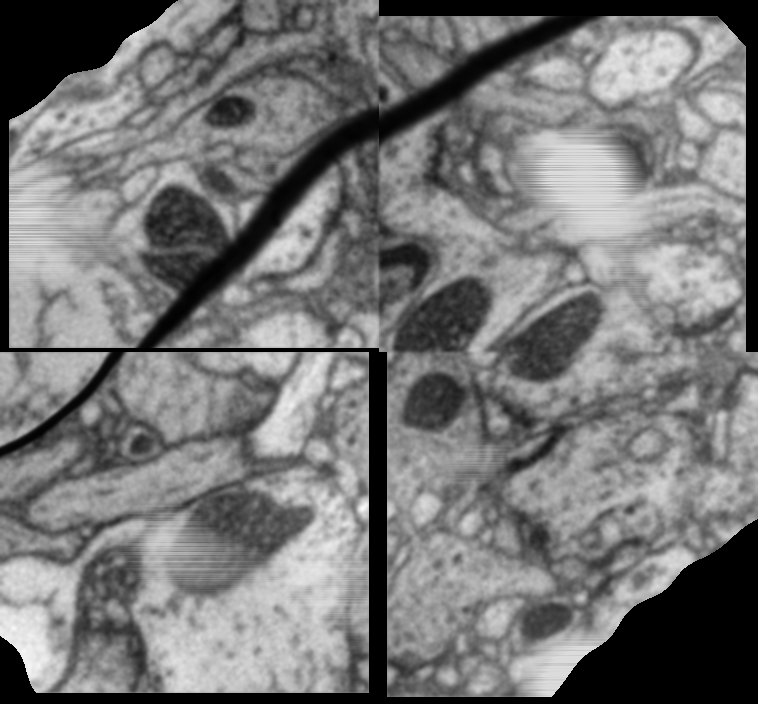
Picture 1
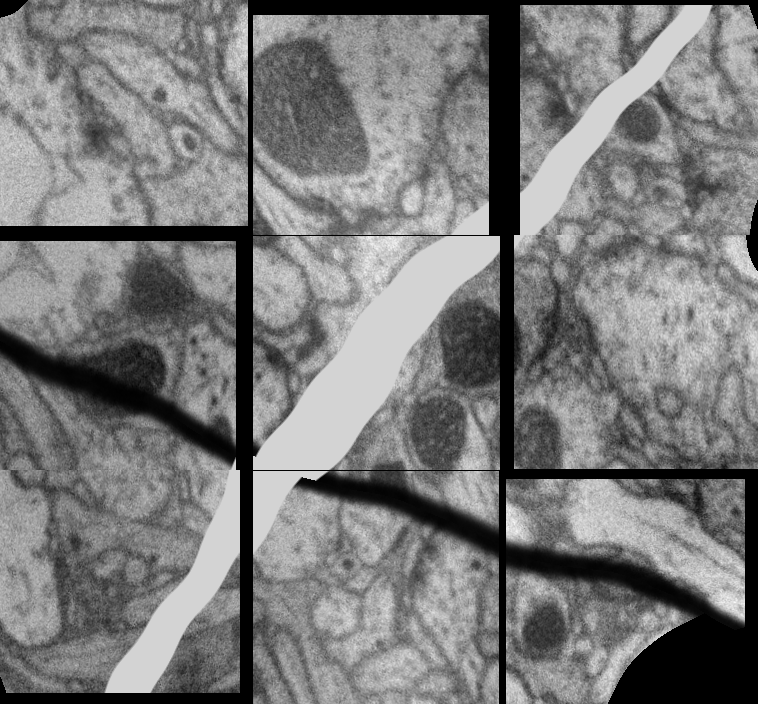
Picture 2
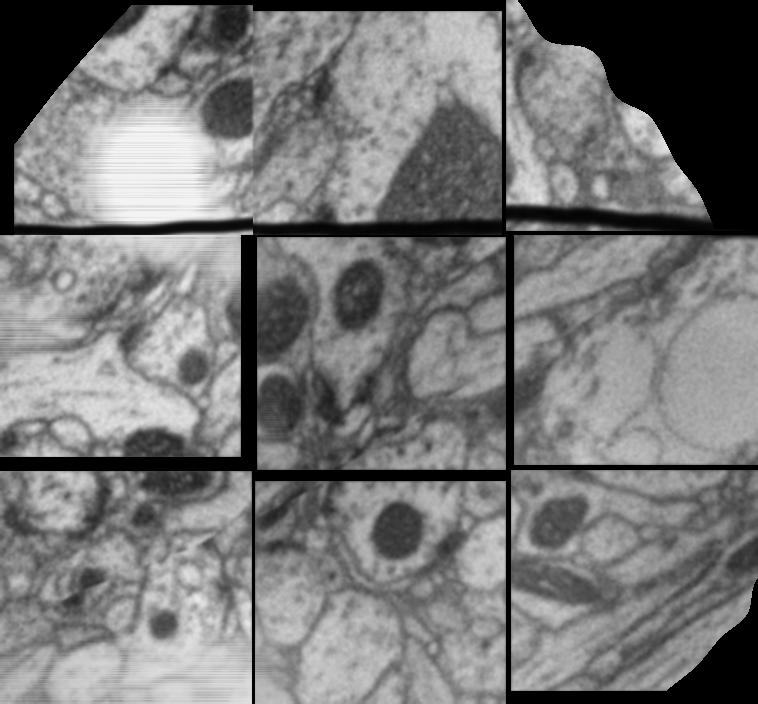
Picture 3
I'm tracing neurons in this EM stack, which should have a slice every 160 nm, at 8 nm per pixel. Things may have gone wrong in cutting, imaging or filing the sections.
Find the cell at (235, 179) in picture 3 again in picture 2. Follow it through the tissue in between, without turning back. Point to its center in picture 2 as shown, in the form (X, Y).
(623, 180)

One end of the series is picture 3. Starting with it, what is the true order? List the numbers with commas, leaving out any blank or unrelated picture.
3, 2, 1

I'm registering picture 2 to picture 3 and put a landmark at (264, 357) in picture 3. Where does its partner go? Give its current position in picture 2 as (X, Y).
(462, 384)

